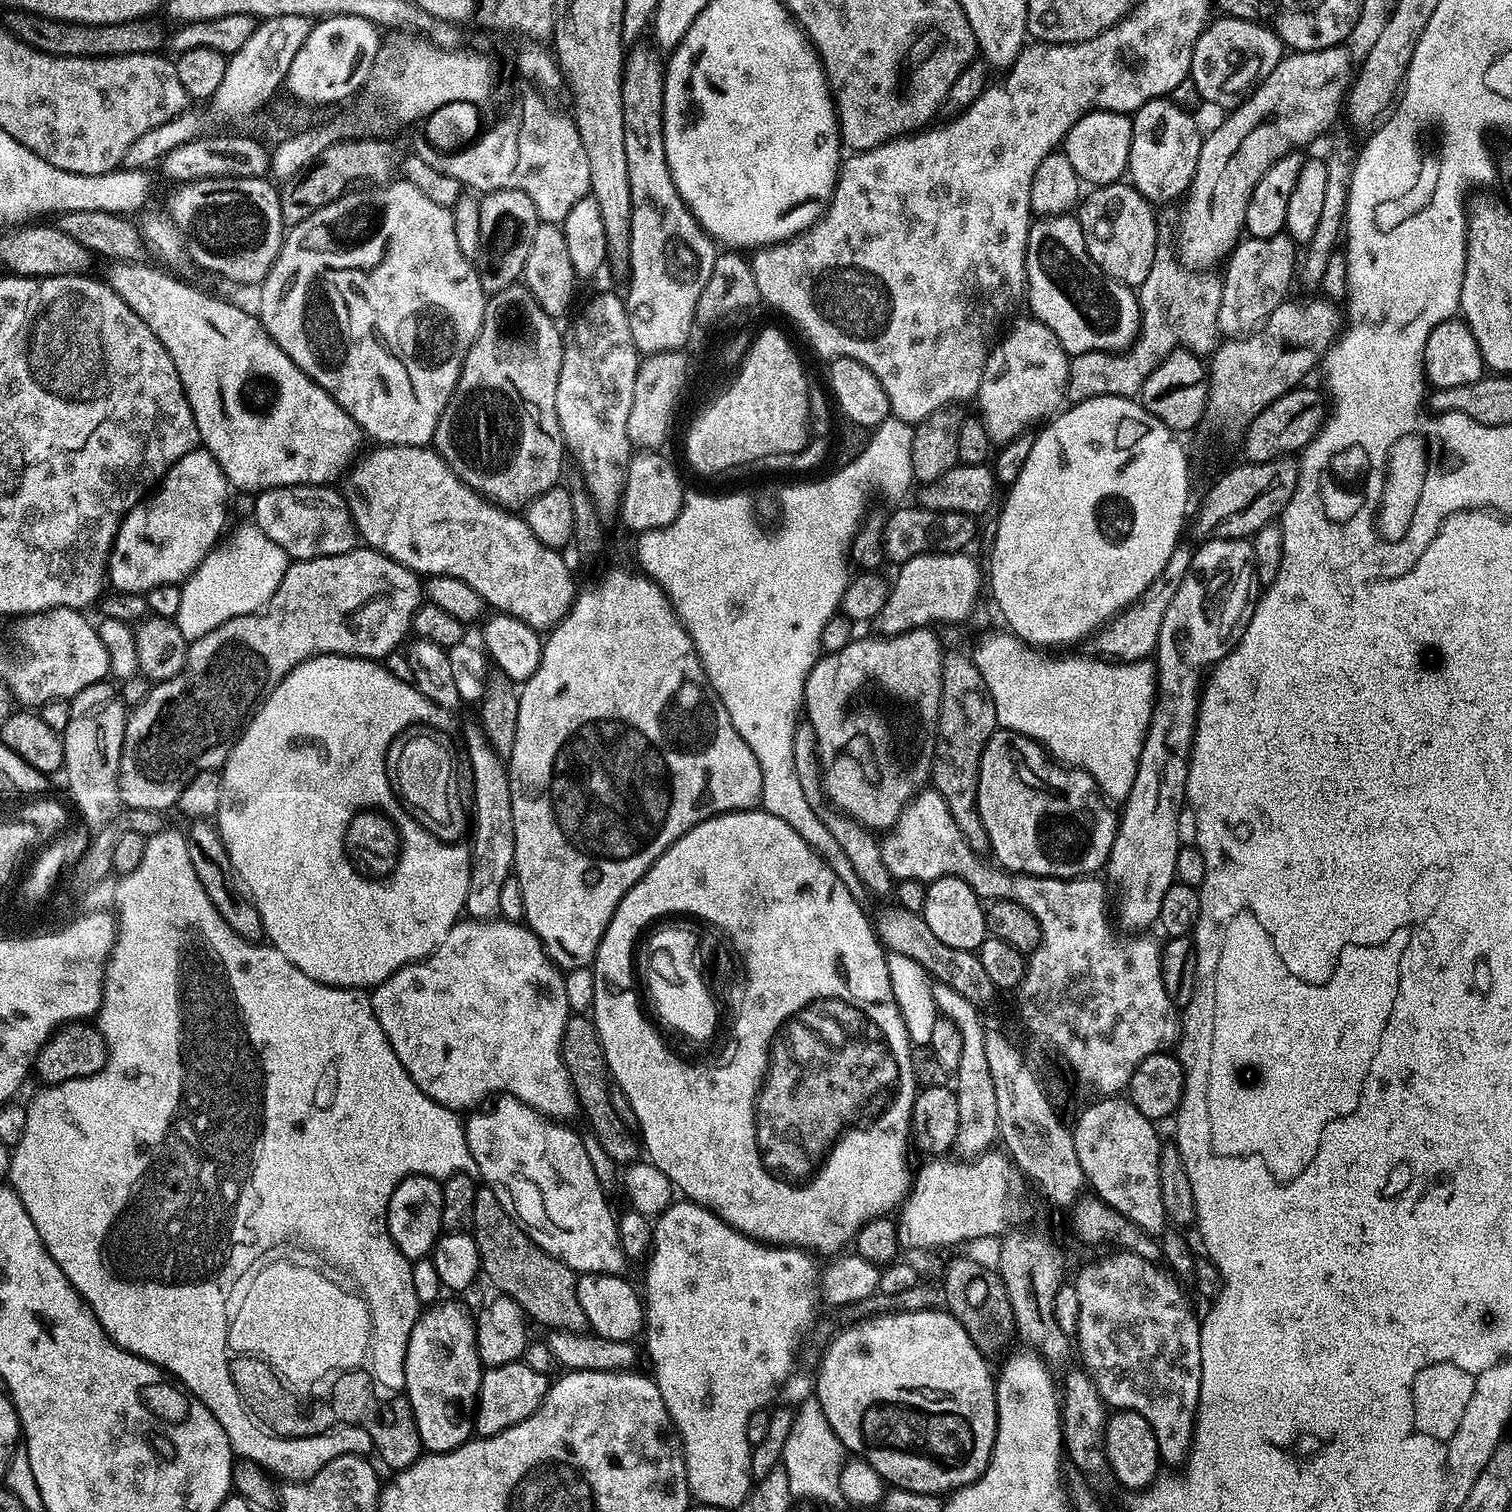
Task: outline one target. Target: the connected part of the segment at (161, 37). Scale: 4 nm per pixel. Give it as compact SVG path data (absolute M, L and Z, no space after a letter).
M13 7L12 12L4 16L3 23L9 32L31 48L37 48L51 56L66 58L102 58L103 56L125 56L139 52L159 53L166 44L166 31L160 24L154 24L150 18L127 20L117 24L83 24L50 18L42 14L28 12L25 8Z

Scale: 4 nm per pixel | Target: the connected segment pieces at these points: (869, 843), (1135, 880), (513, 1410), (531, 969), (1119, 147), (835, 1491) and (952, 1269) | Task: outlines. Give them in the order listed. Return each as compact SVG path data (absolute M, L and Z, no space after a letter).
M806 722L797 723L794 730L794 770L798 770L798 782L802 782L802 794L806 794L806 802L810 802L810 810L822 818L822 826L834 834L834 839L842 845L846 858L850 858L854 866L854 874L862 878L866 890L873 896L891 897L894 892L894 878L890 870L886 870L886 862L882 858L880 849L881 841L875 840L873 833L862 824L857 824L851 817L834 811L822 789L822 777L820 775L819 761L816 759L816 739L814 730Z
M1208 538L1203 543L1201 548L1197 547L1193 551L1190 570L1186 578L1182 578L1182 586L1178 586L1178 594L1174 594L1174 602L1170 602L1166 618L1162 618L1162 634L1158 634L1158 646L1154 653L1156 694L1152 717L1148 723L1142 754L1136 763L1134 786L1130 786L1130 794L1122 801L1124 813L1119 813L1114 846L1106 865L1109 876L1107 879L1110 884L1112 879L1112 884L1120 895L1120 920L1129 924L1132 927L1129 929L1132 930L1144 930L1147 929L1144 928L1147 924L1155 925L1159 921L1162 898L1166 895L1166 890L1177 883L1176 863L1182 847L1180 807L1185 807L1188 795L1188 764L1192 760L1192 743L1196 737L1196 722L1200 715L1202 681L1219 660L1228 656L1239 640L1242 631L1240 623L1245 619L1246 609L1249 607L1248 595L1254 589L1252 545L1247 539Z
M522 1362L503 1364L497 1368L484 1368L480 1378L480 1389L476 1395L476 1410L474 1413L474 1432L477 1437L497 1436L510 1426L518 1426L546 1398L550 1387L548 1376L538 1374L538 1370L530 1370Z
M464 918L452 927L450 934L446 934L443 942L430 955L425 956L422 960L417 960L415 964L407 964L405 968L400 968L393 976L386 978L371 989L370 995L376 1020L382 1026L394 1054L398 1054L398 1062L402 1062L402 1066L410 1074L412 1081L434 1102L453 1110L461 1110L460 1108L472 1110L479 1105L476 1104L479 1100L487 1098L488 1092L492 1092L491 1094L507 1093L507 1095L521 1100L524 1104L529 1104L534 1111L541 1112L543 1116L568 1118L564 1116L577 1115L578 1105L576 1103L576 1092L572 1088L564 1059L560 1057L562 1030L570 1015L568 988L564 985L564 980L560 976L563 976L561 971L545 955L540 940L523 923L503 918L495 920Z
M1087 112L1063 134L1062 151L1066 154L1066 158L1070 158L1070 166L1074 166L1074 170L1085 185L1115 184L1128 171L1131 141L1132 121L1125 113Z
M814 1396L809 1397L800 1408L797 1407L794 1426L786 1438L783 1447L781 1465L788 1474L790 1492L793 1499L816 1500L830 1502L840 1493L839 1477L846 1462L846 1449L844 1444L830 1428L822 1413L820 1403Z
M958 1256L947 1264L942 1287L946 1294L945 1307L966 1330L966 1334L970 1334L975 1348L986 1356L1000 1349L1008 1331L1011 1333L1015 1329L1015 1320L1009 1295L999 1275L972 1258Z

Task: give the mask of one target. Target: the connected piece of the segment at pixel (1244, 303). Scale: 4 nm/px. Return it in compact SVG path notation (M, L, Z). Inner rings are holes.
M1287 234L1271 236L1270 238L1244 238L1232 249L1232 255L1226 260L1228 269L1222 272L1222 302L1218 310L1218 329L1225 337L1239 338L1251 336L1261 324L1264 324L1270 314L1289 295L1288 287L1292 284L1292 275L1298 272L1298 245Z

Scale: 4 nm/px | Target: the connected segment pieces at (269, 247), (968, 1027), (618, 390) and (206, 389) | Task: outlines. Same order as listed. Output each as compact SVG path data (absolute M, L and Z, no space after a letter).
M218 178L181 184L175 191L167 211L186 237L191 259L236 284L263 284L286 235L277 185L268 178Z
M933 983L932 994L937 1013L943 1019L949 1020L958 1030L958 1034L962 1034L962 1054L954 1069L954 1091L958 1098L958 1134L954 1148L965 1157L975 1158L980 1153L989 1151L1000 1135L998 1101L994 1094L994 1081L990 1079L989 1060L986 1058L986 1024L980 1021L981 1009L950 986Z
M600 292L597 294L596 297L593 298L592 301L589 302L588 305L585 306L584 309L581 310L580 313L576 316L576 321L572 324L572 329L567 329L566 335L564 336L564 353L562 354L562 370L558 374L558 394L556 395L556 409L558 410L558 422L560 423L560 429L564 431L565 437L569 441L572 440L574 443L576 443L576 452L578 455L580 455L580 470L584 474L582 476L583 483L585 483L588 487L588 492L590 495L592 495L592 501L596 504L597 509L605 510L604 508L612 508L615 509L617 507L617 504L619 503L619 497L621 493L624 492L624 475L628 472L628 461L632 458L634 452L633 443L628 438L628 419L630 418L630 406L634 402L634 378L638 374L638 370L640 369L640 361L642 359L642 354L640 351L636 348L636 343L634 342L634 334L630 334L630 318L628 317L628 305L625 303L623 299L620 300L618 297L615 296L612 292Z
M117 260L109 263L106 283L108 287L114 290L114 294L118 294L118 298L122 298L122 302L126 302L126 306L130 306L130 310L134 310L134 314L138 314L138 318L142 318L142 322L146 322L146 326L150 326L150 330L154 330L158 342L162 342L162 346L166 346L166 354L170 354L170 358L178 370L178 378L182 378L184 393L190 402L190 410L194 414L194 422L198 426L200 444L207 448L211 456L222 466L224 477L228 479L229 485L233 489L240 488L236 490L244 494L259 494L268 488L294 486L295 484L327 485L329 482L332 482L332 479L336 475L339 477L353 463L354 457L357 455L356 447L359 446L360 440L362 441L360 427L354 422L354 418L350 418L350 414L346 414L346 410L342 410L342 406L338 406L338 402L334 402L334 398L330 393L322 390L322 386L318 386L313 382L272 341L270 334L264 329L264 324L260 320L259 315L252 313L251 316L250 313L243 312L238 305L231 304L228 300L215 300L210 293L203 292L202 289L195 288L194 285L187 284L184 280L179 280L176 277L179 275L173 274L171 271L165 270L160 266L151 268L150 265L144 263L133 262L131 260Z

